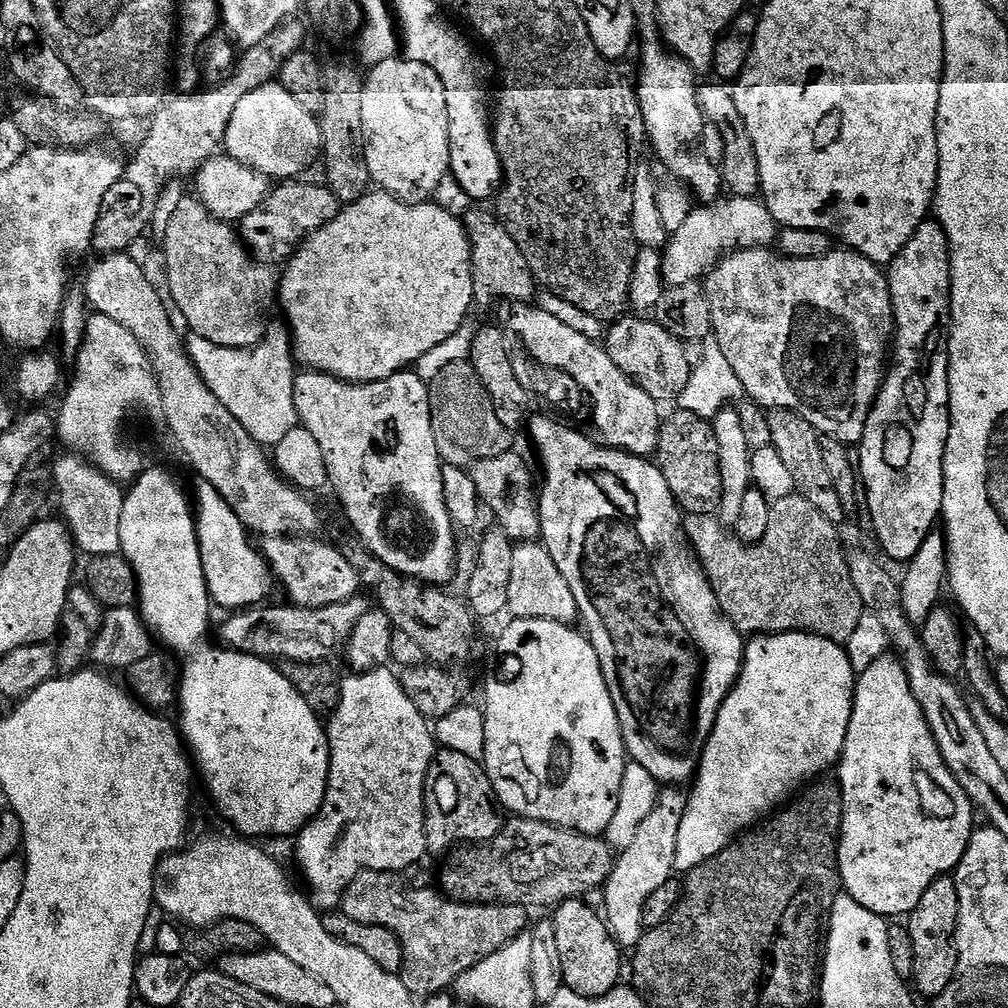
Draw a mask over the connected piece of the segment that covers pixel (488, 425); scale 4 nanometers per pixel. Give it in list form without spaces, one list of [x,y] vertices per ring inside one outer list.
[[[468,360],[443,367],[438,378],[428,384],[428,397],[434,442],[445,465],[471,466],[482,458],[498,458],[498,454],[513,451],[513,429],[502,426],[498,414],[494,414],[494,402],[490,402],[490,394],[486,386],[482,386],[482,378],[478,378]]]

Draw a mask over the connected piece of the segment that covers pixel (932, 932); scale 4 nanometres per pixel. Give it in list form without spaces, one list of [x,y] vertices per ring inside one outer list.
[[[951,875],[940,877],[922,894],[922,902],[907,917],[906,927],[914,942],[914,970],[911,983],[921,997],[941,996],[956,973],[956,923],[958,886]]]

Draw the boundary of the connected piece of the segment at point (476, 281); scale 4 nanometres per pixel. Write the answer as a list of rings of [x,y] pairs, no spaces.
[[[472,206],[468,213],[463,213],[462,223],[472,251],[472,287],[484,296],[497,296],[507,302],[528,302],[537,295],[538,285],[530,266],[518,250],[518,242],[510,238],[506,226],[497,218],[495,211],[488,212],[484,206]]]

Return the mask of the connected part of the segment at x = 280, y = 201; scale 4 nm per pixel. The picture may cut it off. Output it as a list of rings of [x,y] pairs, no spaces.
[[[297,178],[277,183],[262,203],[239,221],[240,239],[257,260],[271,262],[276,266],[283,265],[291,260],[297,248],[309,236],[322,230],[322,226],[334,222],[342,207],[338,197],[323,183],[307,184],[306,181],[307,179]]]

